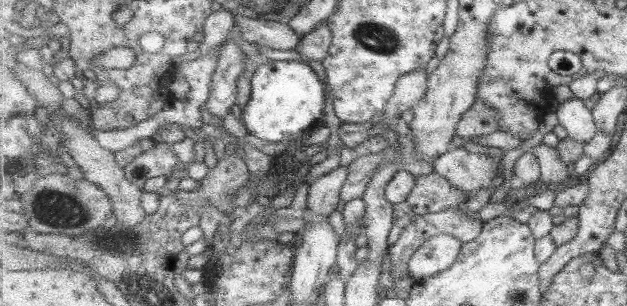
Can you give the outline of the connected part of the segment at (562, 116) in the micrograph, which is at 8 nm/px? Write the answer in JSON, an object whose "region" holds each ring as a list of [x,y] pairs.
{"region":[[[572,98],[557,105],[556,115],[559,124],[566,130],[570,138],[582,141],[584,144],[592,140],[598,132],[593,109],[590,103],[581,98]]]}

